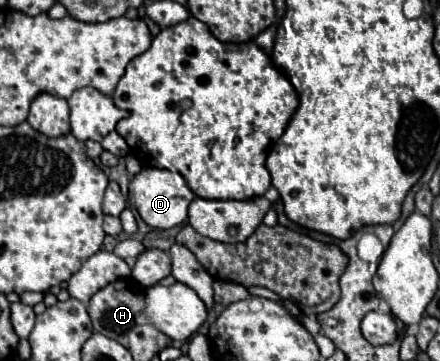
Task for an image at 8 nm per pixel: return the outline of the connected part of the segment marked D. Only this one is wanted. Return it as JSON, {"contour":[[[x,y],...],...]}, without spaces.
{"contour":[[[144,168],[138,172],[128,186],[128,204],[136,206],[142,220],[154,228],[172,228],[182,224],[188,218],[188,204],[194,200],[194,192],[188,188],[186,180],[178,172],[162,170],[162,168]]]}

